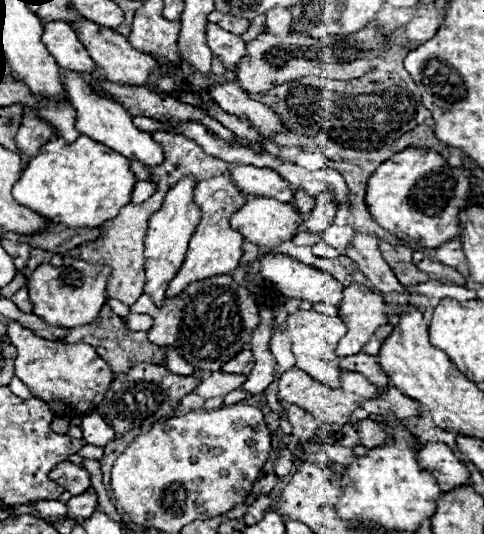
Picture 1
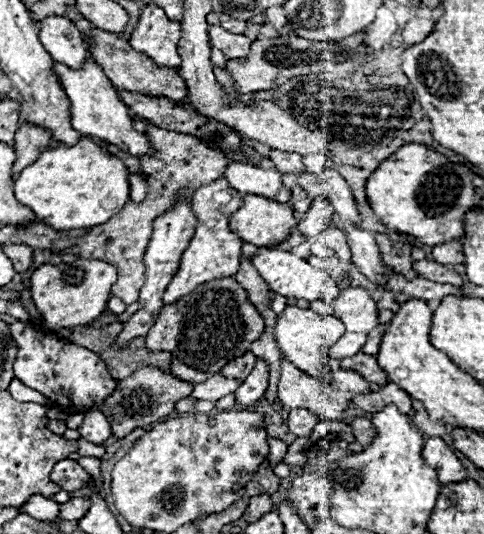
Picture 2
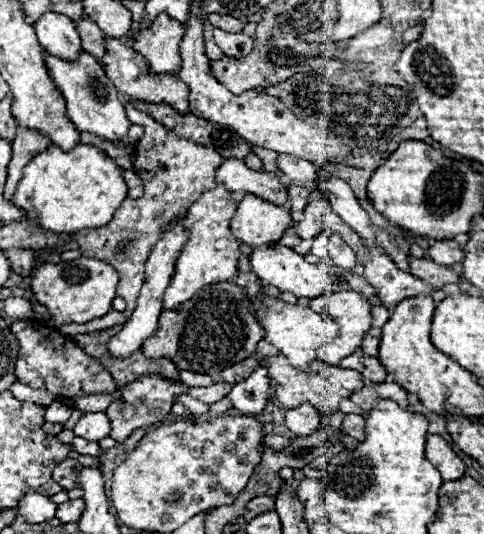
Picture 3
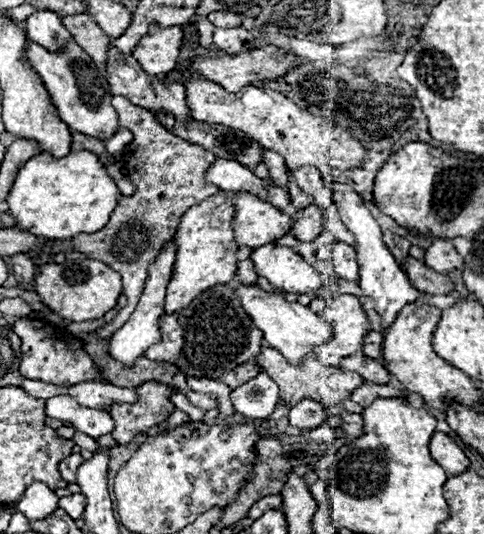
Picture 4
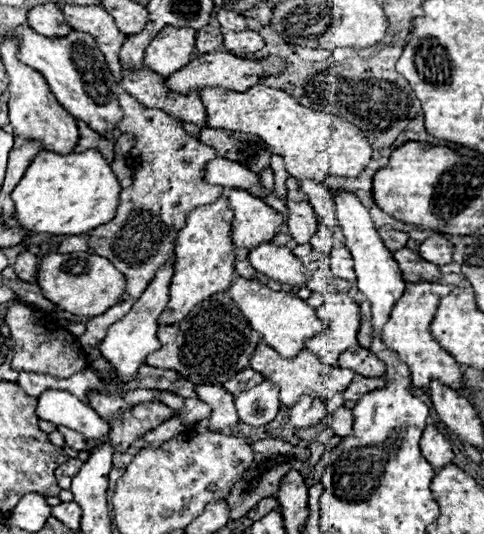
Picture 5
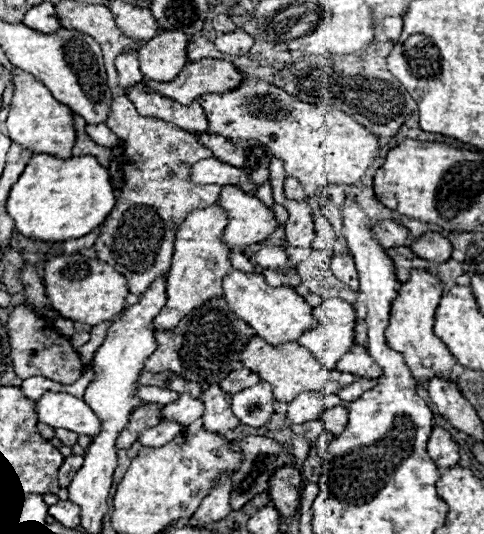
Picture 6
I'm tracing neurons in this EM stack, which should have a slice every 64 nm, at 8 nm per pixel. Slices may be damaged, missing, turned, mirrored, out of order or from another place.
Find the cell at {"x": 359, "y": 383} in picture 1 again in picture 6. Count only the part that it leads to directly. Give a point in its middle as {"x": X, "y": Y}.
{"x": 291, "y": 370}

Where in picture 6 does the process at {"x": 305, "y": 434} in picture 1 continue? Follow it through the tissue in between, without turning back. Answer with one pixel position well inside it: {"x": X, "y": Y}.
{"x": 308, "y": 406}

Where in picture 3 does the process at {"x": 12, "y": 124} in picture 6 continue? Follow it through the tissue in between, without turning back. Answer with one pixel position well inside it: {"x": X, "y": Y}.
{"x": 13, "y": 43}

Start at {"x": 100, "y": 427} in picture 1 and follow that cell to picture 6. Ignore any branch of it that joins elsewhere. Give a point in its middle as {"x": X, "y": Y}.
{"x": 66, "y": 411}

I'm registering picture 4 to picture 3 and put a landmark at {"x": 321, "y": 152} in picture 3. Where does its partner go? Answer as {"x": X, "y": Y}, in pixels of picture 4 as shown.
{"x": 325, "y": 153}

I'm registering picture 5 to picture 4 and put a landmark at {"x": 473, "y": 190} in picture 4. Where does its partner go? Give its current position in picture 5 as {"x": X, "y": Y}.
{"x": 472, "y": 190}

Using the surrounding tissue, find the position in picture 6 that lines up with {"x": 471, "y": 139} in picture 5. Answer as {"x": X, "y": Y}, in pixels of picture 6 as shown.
{"x": 468, "y": 137}

